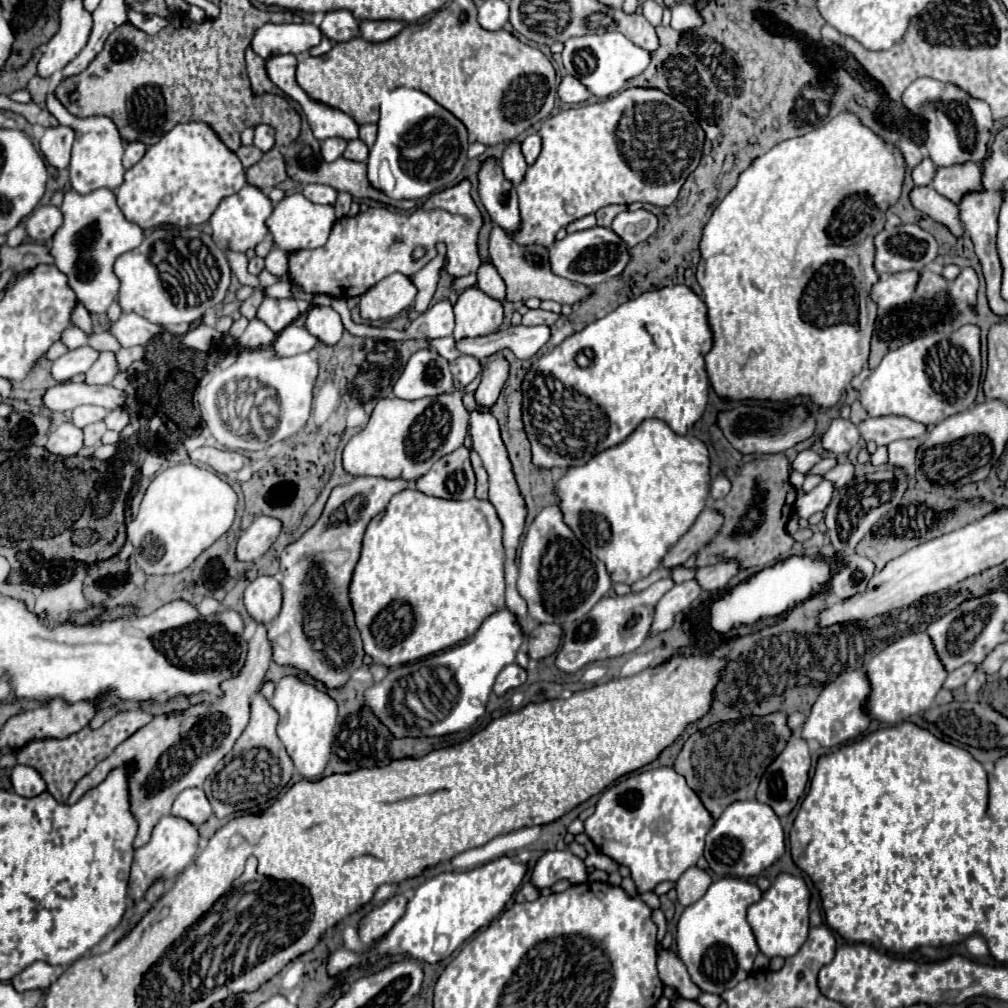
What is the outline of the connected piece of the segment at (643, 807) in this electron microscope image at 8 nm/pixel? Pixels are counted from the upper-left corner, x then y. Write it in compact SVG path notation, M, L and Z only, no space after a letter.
M659 767L629 775L607 787L597 801L595 813L585 819L585 835L603 855L631 871L639 893L647 893L661 881L677 881L697 863L713 821L713 815L685 783L685 777L671 767Z

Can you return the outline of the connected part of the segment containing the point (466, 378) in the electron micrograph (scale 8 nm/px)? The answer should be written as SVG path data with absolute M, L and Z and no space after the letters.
M461 355L459 359L451 361L451 373L453 377L461 383L461 385L467 385L471 383L477 375L479 375L479 361L471 355Z

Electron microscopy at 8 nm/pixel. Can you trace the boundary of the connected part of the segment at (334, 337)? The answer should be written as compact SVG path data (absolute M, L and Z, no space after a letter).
M311 307L307 311L307 329L313 333L321 343L335 345L343 335L343 323L339 313L333 307Z

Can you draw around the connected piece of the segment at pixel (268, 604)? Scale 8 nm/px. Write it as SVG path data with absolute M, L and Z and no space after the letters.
M257 577L245 589L245 607L259 623L271 623L281 611L281 585L277 577Z

